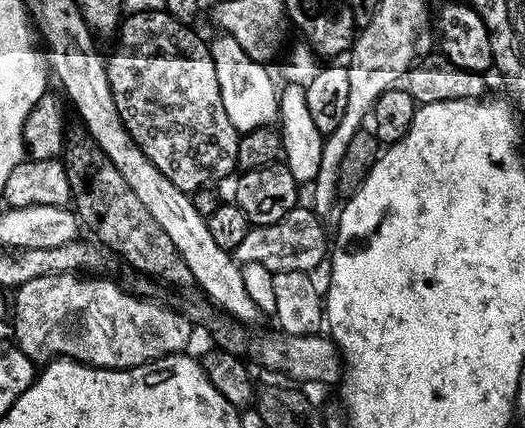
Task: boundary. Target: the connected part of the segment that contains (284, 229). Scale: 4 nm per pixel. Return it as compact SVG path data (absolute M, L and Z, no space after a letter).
M299 204L290 209L287 216L278 220L276 224L253 226L242 239L239 246L233 250L232 255L240 265L258 263L269 271L304 271L311 273L322 261L325 261L327 247L313 246L322 236L319 233L319 217L309 207Z

